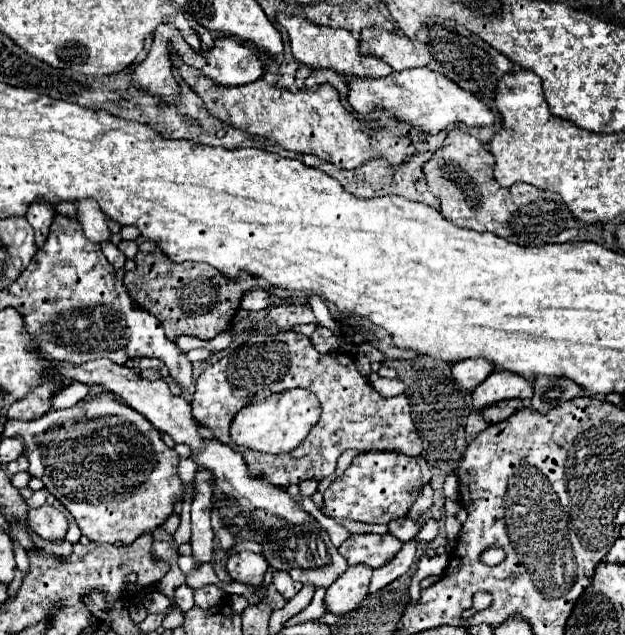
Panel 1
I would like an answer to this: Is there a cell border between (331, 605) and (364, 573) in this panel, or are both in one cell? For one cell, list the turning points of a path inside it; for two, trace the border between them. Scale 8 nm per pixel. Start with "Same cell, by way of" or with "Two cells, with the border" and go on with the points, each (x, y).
Same cell, by way of (345, 589)

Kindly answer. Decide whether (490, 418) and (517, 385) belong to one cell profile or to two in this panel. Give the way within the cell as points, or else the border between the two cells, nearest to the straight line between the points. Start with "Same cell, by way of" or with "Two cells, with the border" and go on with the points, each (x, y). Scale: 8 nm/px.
Two cells, with the border (480, 412), (483, 408), (501, 400), (516, 398), (524, 400), (526, 403)

